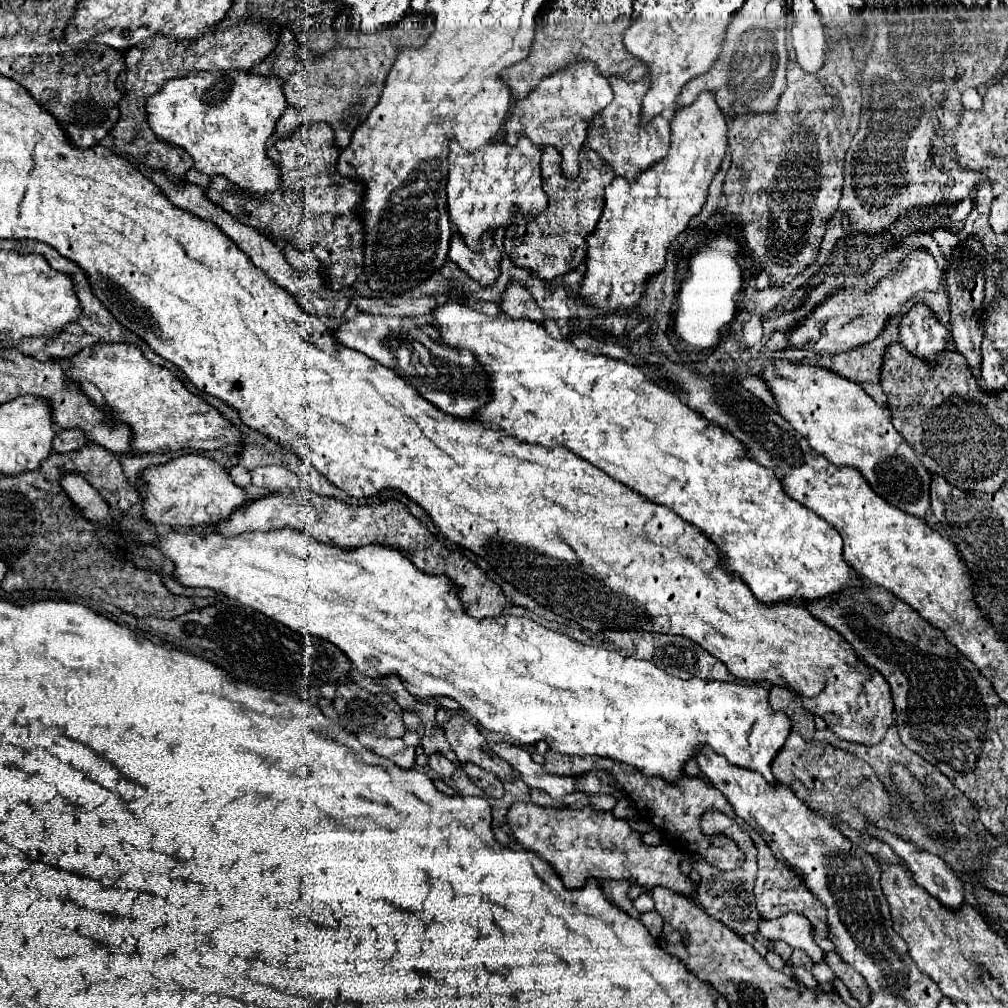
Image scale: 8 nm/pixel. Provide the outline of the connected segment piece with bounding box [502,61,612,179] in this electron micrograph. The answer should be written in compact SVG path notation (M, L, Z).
M576 61L570 67L544 77L534 91L524 99L516 99L510 115L504 121L506 143L516 145L518 135L530 137L536 145L554 145L562 153L564 175L574 179L578 175L578 153L586 141L590 121L612 101L612 89L608 79L604 79L596 63Z

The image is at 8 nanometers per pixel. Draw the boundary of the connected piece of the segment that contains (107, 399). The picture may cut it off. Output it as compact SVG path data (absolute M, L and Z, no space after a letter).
M96 343L82 349L72 359L68 377L100 407L112 411L134 431L132 447L140 453L168 451L214 451L242 443L242 433L220 411L202 397L192 395L186 385L166 367L152 365L142 357L138 345Z

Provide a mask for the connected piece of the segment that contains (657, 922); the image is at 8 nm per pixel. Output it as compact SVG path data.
M656 911L642 913L642 915L640 915L640 921L646 925L646 929L650 931L652 937L658 937L658 935L662 933L662 925L664 925L664 921L662 921L660 913L656 913Z

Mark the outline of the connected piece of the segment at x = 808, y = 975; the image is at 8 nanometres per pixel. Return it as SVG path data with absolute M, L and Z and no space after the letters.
M795 967L794 976L806 987L811 989L818 989L817 981L813 977L812 973L803 967Z

